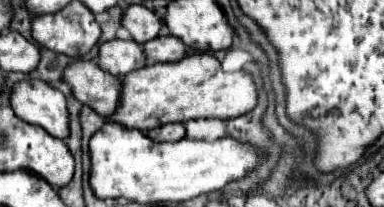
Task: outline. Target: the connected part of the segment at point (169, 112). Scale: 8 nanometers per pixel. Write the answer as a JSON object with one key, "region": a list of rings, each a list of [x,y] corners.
{"region":[[[190,54],[180,62],[166,62],[166,64],[148,64],[142,68],[142,72],[130,72],[130,76],[122,78],[122,96],[120,106],[114,116],[106,118],[110,122],[128,124],[128,128],[138,130],[152,130],[162,124],[170,122],[188,122],[188,120],[200,120],[200,118],[236,118],[258,104],[258,88],[252,80],[252,74],[246,70],[238,72],[224,72],[222,64],[212,54]]]}

